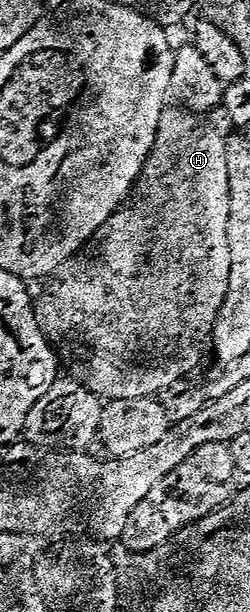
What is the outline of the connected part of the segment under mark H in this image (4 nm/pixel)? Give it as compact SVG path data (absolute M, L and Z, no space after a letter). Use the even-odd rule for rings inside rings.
M182 107L163 110L161 123L157 127L157 139L147 156L147 165L139 176L129 203L117 210L74 257L51 274L44 284L48 285L44 287L43 294L40 297L38 294L35 301L35 314L47 340L58 350L64 362L71 361L70 372L100 399L116 401L155 397L173 387L173 383L177 383L182 377L192 376L198 370L195 368L198 367L203 352L208 352L221 303L225 303L225 291L229 291L229 163L225 163L227 137L203 121L206 120L202 116Z

